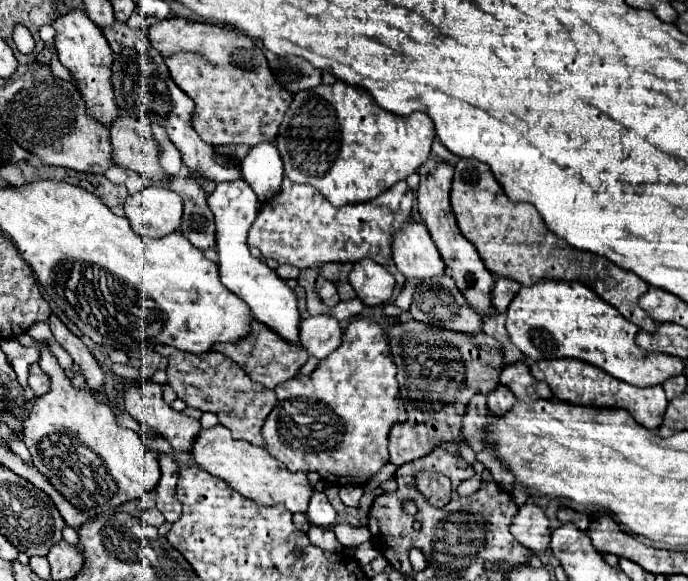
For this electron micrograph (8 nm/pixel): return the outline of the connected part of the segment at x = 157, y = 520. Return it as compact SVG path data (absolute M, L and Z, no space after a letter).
M152 508L152 510L146 510L146 512L142 514L142 522L148 524L148 526L160 528L160 526L164 524L164 516L162 516L162 512L158 512L156 508Z

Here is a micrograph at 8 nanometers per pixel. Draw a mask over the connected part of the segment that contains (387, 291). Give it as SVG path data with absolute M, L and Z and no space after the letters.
M368 258L354 264L348 282L356 290L356 298L366 306L380 306L388 302L394 292L394 276L384 266Z

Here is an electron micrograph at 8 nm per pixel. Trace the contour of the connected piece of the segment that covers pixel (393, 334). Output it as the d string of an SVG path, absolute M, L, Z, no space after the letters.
M408 320L396 322L386 330L386 338L390 344L392 360L396 362L400 390L410 390L408 394L416 394L416 424L404 422L396 424L388 436L390 462L394 466L402 466L416 458L430 454L440 442L458 444L460 454L472 464L476 458L474 450L462 438L462 416L474 394L488 394L488 390L498 388L498 376L504 370L506 362L502 352L490 346L478 346L472 342L470 334L444 330L442 326L428 326L424 322Z

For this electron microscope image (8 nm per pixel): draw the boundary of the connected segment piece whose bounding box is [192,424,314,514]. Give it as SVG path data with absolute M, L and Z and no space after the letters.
M220 424L200 432L200 436L194 442L192 456L196 458L196 464L200 464L206 472L228 482L232 490L236 490L238 494L260 506L286 504L286 508L292 514L306 514L308 510L308 502L314 492L314 486L308 482L304 472L290 472L280 460L270 456L264 448L244 440L234 440L230 436L230 430Z

